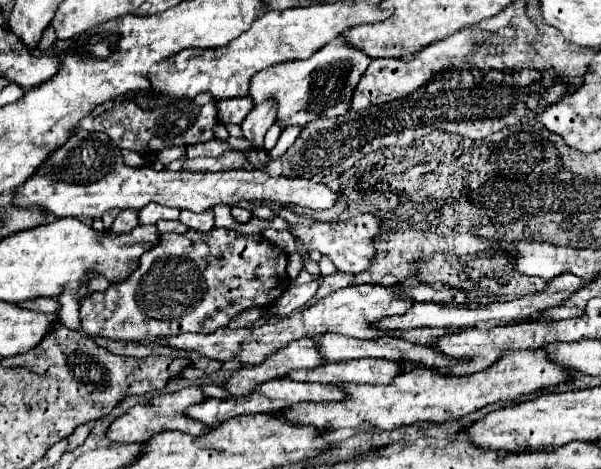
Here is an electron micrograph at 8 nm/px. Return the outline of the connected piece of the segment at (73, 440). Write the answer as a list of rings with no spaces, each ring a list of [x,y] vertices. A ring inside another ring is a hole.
[[[87,423],[79,425],[79,427],[71,433],[71,437],[69,437],[69,447],[67,447],[67,451],[75,449],[77,445],[81,445],[81,443],[87,439],[87,435],[89,435],[89,425],[87,425]]]

